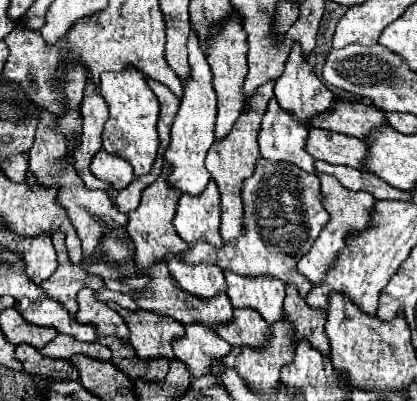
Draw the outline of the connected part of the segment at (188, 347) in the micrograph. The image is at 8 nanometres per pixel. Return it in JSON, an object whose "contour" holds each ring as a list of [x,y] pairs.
{"contour":[[[198,323],[184,325],[184,331],[186,331],[184,337],[174,339],[172,351],[178,359],[182,359],[188,365],[194,377],[206,375],[214,359],[222,359],[224,355],[230,353],[230,343],[220,339],[204,325]]]}

